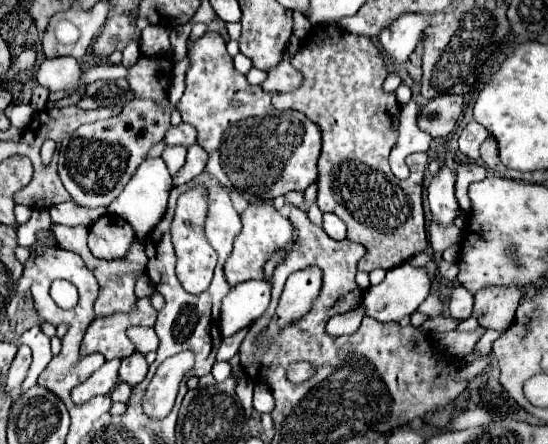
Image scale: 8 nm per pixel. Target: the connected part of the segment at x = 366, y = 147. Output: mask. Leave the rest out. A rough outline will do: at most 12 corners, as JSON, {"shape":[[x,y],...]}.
{"shape":[[312,26],[278,110],[322,130],[318,208],[366,248],[428,246],[427,153],[398,180],[400,106],[368,36]]}

